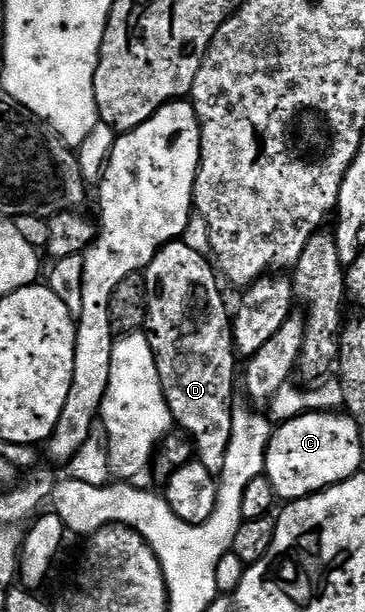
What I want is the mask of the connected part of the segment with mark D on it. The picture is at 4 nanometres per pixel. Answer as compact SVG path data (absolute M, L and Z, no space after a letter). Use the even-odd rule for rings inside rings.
M181 241L166 243L153 257L145 272L147 281L147 321L145 334L157 361L161 389L171 410L174 426L191 441L194 458L212 473L225 465L225 449L229 437L236 430L231 420L231 398L237 391L235 342L231 336L232 316L223 308L223 295L219 292L220 276L206 255L189 249Z

